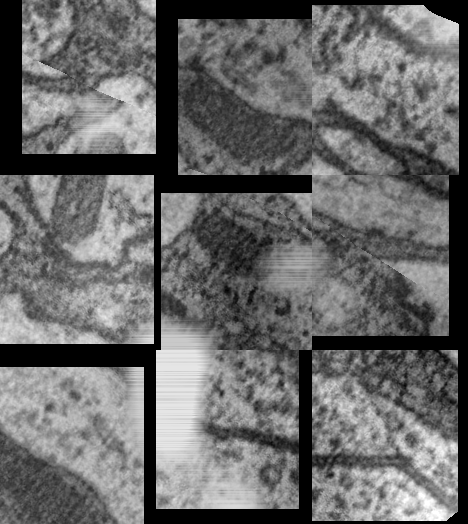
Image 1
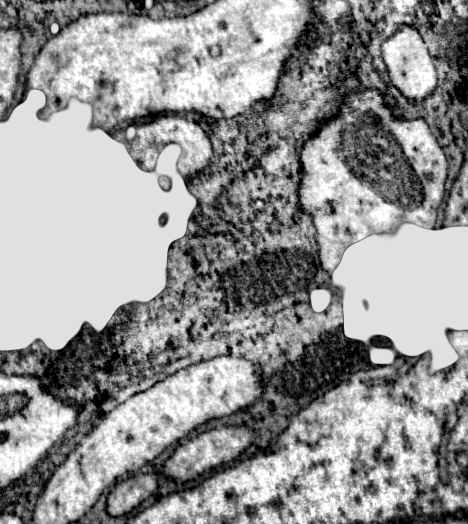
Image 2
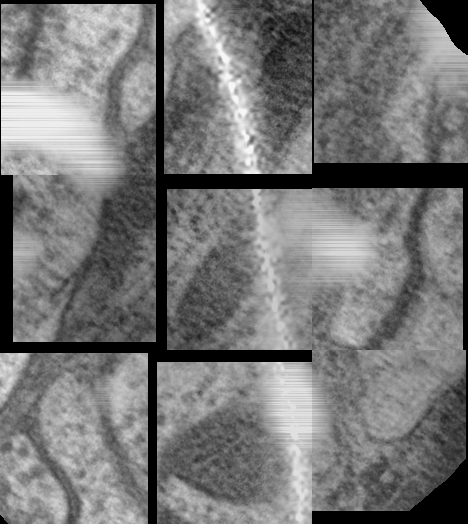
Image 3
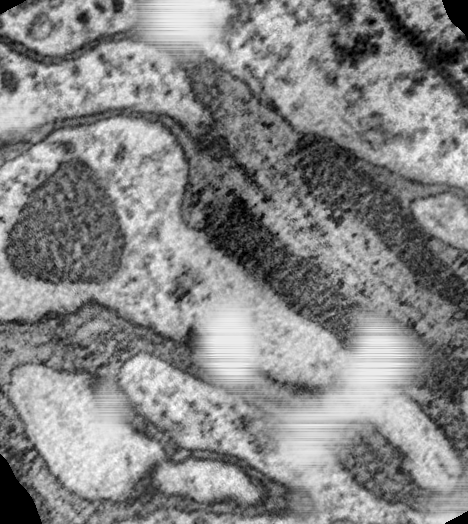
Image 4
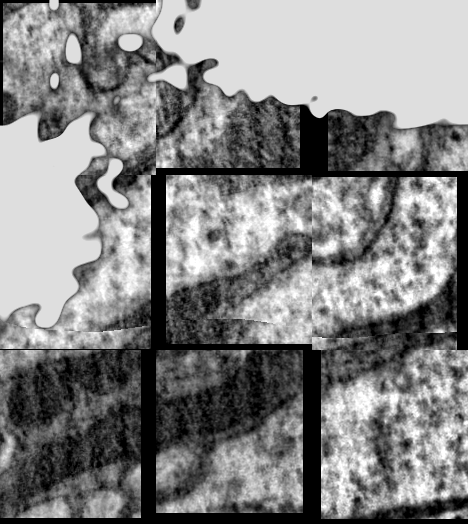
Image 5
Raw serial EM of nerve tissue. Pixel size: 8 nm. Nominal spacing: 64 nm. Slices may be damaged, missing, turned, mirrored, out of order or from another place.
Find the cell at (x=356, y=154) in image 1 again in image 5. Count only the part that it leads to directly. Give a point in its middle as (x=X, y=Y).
(x=163, y=473)

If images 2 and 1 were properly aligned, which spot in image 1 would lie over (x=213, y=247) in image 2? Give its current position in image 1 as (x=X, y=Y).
(x=254, y=312)

